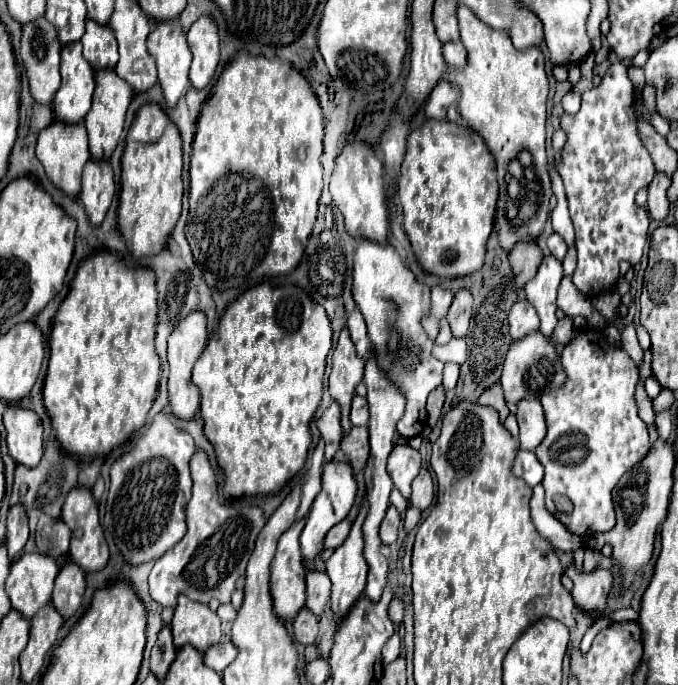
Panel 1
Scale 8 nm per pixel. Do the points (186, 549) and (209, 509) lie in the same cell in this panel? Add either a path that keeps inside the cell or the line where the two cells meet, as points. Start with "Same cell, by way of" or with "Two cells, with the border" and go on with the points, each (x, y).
Same cell, by way of (193, 528)

